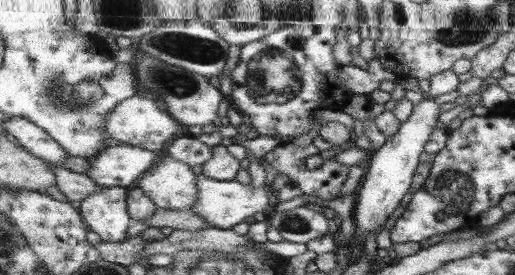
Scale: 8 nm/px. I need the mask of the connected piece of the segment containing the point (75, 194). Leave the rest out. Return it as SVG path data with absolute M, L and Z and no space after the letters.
M63 165L52 167L56 173L56 186L58 190L66 196L67 200L77 205L90 194L96 193L97 189L103 187L97 184L88 174L69 170Z

